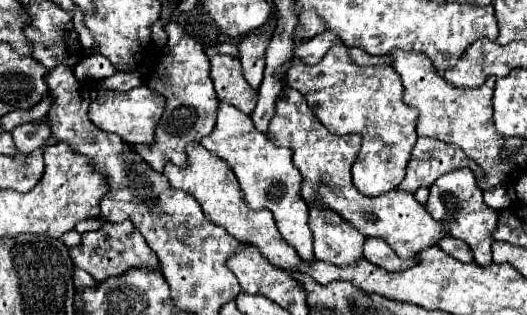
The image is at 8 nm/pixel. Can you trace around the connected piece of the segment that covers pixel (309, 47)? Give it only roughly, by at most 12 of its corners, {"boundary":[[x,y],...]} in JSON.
{"boundary":[[329,31],[297,45],[293,57],[317,65],[333,45],[343,41]]}

